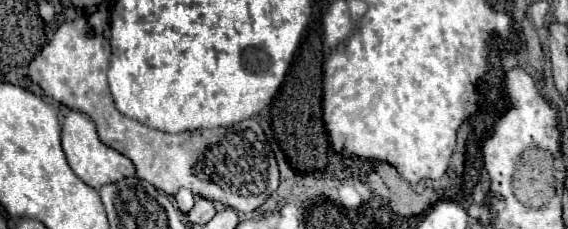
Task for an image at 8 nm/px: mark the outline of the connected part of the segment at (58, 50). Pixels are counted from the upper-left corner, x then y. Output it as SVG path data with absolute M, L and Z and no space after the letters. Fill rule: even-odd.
M77 18L77 20L69 20L69 22L61 24L57 28L53 40L31 60L29 78L35 84L39 84L41 90L49 98L65 104L71 110L87 114L97 124L99 138L107 146L111 146L113 150L127 156L135 164L135 170L137 170L139 178L151 182L155 188L159 188L167 194L175 194L179 188L189 188L195 196L221 202L221 204L231 206L239 212L253 212L257 206L261 206L277 190L277 186L279 186L277 162L275 162L271 146L269 146L269 142L267 142L267 138L265 138L265 134L263 134L263 130L261 130L261 126L255 118L243 120L243 128L241 128L241 124L235 124L235 126L229 126L229 128L193 130L193 132L181 132L181 134L167 134L167 132L151 130L149 126L143 126L143 124L123 116L115 108L115 102L113 102L109 86L107 86L109 58L111 58L109 40L105 40L103 36L93 34L85 18ZM189 140L191 140L191 146L185 148L183 144L189 142Z

